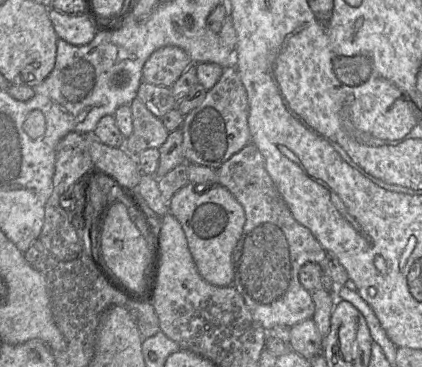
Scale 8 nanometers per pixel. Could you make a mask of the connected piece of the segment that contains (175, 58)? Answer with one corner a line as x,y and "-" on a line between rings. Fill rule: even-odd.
165,46
156,50
143,67
143,81
156,86
172,87
193,64
191,57
181,48

